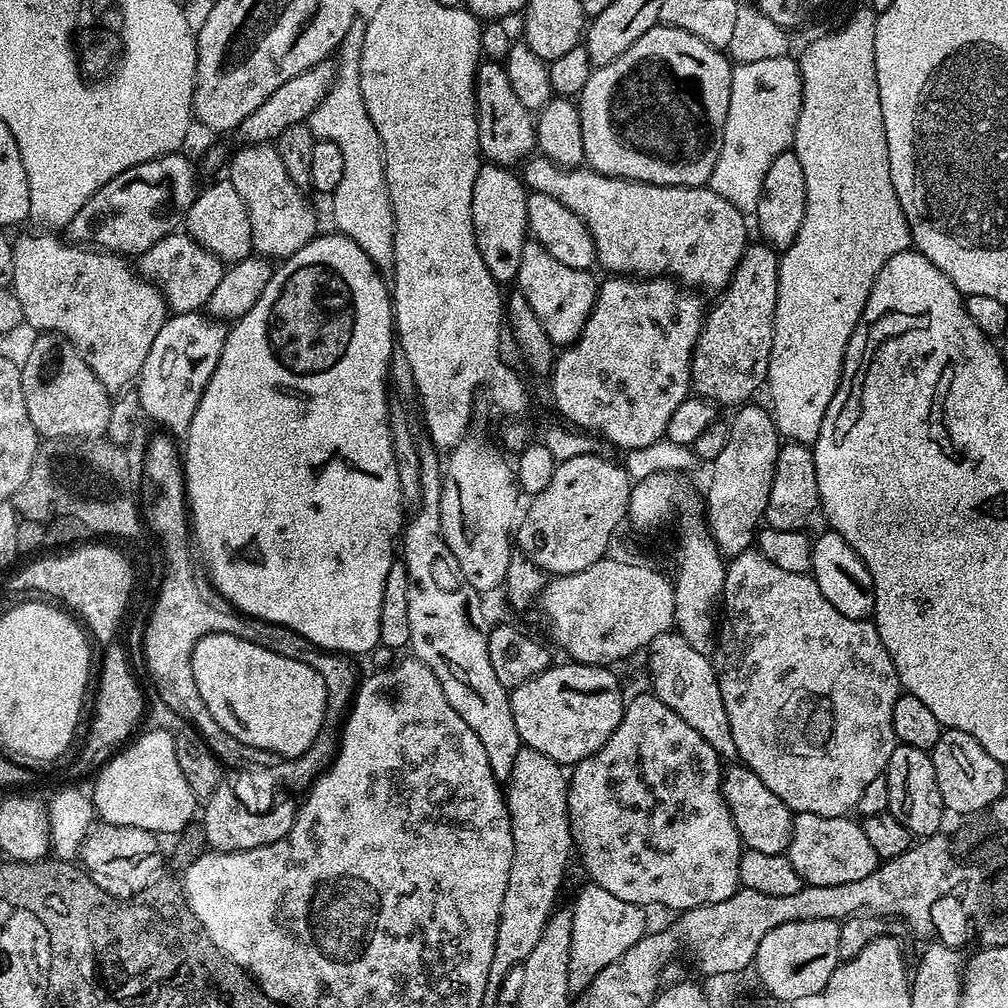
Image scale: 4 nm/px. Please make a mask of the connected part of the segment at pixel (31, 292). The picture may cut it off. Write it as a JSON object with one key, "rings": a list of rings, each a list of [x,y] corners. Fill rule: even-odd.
{"rings":[[[32,230],[29,236],[16,236],[12,242],[14,250],[14,278],[11,289],[16,293],[18,302],[22,302],[24,324],[37,328],[40,334],[64,336],[76,351],[86,358],[90,370],[98,374],[109,394],[120,394],[131,389],[140,379],[142,362],[154,346],[158,330],[162,330],[164,321],[170,315],[170,309],[164,303],[164,295],[151,280],[145,280],[135,267],[132,268],[125,257],[97,250],[91,246],[81,246],[67,239],[59,240],[59,235],[48,230]]]}

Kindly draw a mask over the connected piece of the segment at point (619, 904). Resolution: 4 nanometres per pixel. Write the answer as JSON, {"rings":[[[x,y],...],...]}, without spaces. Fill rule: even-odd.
{"rings":[[[587,883],[586,888],[579,892],[576,902],[572,904],[572,924],[571,924],[571,948],[568,951],[570,954],[570,962],[567,968],[567,986],[569,993],[580,995],[584,992],[586,986],[593,981],[610,962],[616,961],[634,946],[634,944],[646,935],[648,926],[646,926],[645,909],[639,905],[630,902],[622,901],[622,898],[617,898],[608,890],[603,890],[597,884]]]}

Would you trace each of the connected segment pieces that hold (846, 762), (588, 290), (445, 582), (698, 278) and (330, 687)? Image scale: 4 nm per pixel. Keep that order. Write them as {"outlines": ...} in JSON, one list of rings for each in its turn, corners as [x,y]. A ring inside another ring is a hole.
{"outlines":[[[[749,550],[731,557],[726,565],[714,665],[718,689],[722,694],[723,705],[726,706],[726,716],[737,747],[739,763],[758,774],[758,778],[762,778],[768,789],[773,794],[778,794],[778,798],[782,798],[782,802],[786,802],[786,806],[791,808],[793,813],[809,812],[822,818],[838,818],[855,813],[858,798],[862,798],[867,784],[887,773],[890,754],[894,754],[898,743],[894,734],[894,702],[898,702],[902,689],[898,670],[894,670],[894,662],[890,662],[890,654],[886,654],[886,646],[882,646],[882,638],[875,623],[871,619],[855,620],[846,618],[846,614],[838,614],[838,610],[834,610],[834,606],[826,602],[822,590],[818,590],[818,582],[811,574],[793,574],[791,570],[781,570],[758,550]]],[[[535,242],[525,243],[522,250],[522,262],[518,266],[515,283],[518,289],[530,302],[530,307],[537,314],[538,322],[546,332],[552,343],[556,346],[572,344],[582,334],[582,326],[586,326],[586,318],[590,318],[590,310],[596,301],[597,281],[592,281],[591,271],[574,266],[565,266],[558,262],[558,258],[550,258],[550,254],[540,244]]],[[[427,434],[421,435],[417,439],[416,446],[421,467],[421,498],[414,506],[413,512],[416,513],[413,516],[411,513],[410,519],[402,528],[402,548],[404,544],[402,562],[406,566],[406,574],[410,578],[410,652],[415,659],[422,661],[432,671],[434,678],[438,678],[438,682],[442,686],[442,694],[446,694],[446,702],[450,702],[450,706],[454,706],[454,710],[458,710],[458,718],[462,718],[462,722],[466,722],[466,726],[470,726],[470,730],[474,730],[474,734],[478,734],[478,742],[482,742],[482,746],[486,750],[486,759],[490,761],[490,770],[494,770],[494,778],[501,782],[506,782],[514,770],[514,758],[518,758],[518,750],[522,747],[520,735],[514,726],[512,697],[509,689],[504,688],[502,682],[498,682],[498,678],[494,674],[494,666],[490,666],[490,650],[488,649],[490,621],[484,617],[484,604],[480,601],[483,600],[481,593],[477,592],[474,586],[470,586],[470,582],[466,582],[466,574],[462,574],[462,566],[458,566],[458,558],[454,558],[454,554],[450,554],[450,546],[446,546],[444,541],[442,526],[440,525],[440,503],[442,502],[442,490],[444,489],[441,453],[432,445],[432,439]]],[[[533,154],[524,161],[522,165],[522,179],[532,192],[550,194],[550,198],[562,202],[562,206],[566,206],[566,210],[574,210],[574,214],[578,214],[578,218],[582,218],[582,222],[588,228],[588,232],[592,236],[592,241],[596,244],[596,259],[599,267],[604,267],[606,270],[605,273],[608,274],[639,274],[644,278],[654,276],[668,277],[684,286],[696,286],[692,284],[701,284],[706,291],[719,294],[724,291],[724,287],[730,282],[734,270],[742,258],[744,249],[747,248],[750,243],[748,224],[744,221],[747,220],[745,213],[737,210],[730,202],[726,202],[726,198],[722,198],[722,194],[718,194],[710,186],[687,188],[686,186],[658,186],[657,184],[647,184],[646,182],[638,182],[637,180],[623,180],[622,178],[614,178],[613,176],[596,172],[594,169],[587,166],[570,169],[563,168],[552,160],[547,160],[542,154]]],[[[244,615],[244,632],[239,632],[236,636],[246,642],[254,642],[258,646],[266,646],[266,650],[274,650],[274,654],[282,654],[286,658],[306,662],[306,666],[314,666],[314,670],[318,670],[318,674],[322,674],[322,682],[326,682],[328,701],[326,702],[324,725],[316,740],[324,740],[324,744],[328,744],[328,740],[340,740],[345,719],[349,715],[358,687],[356,668],[348,661],[351,659],[347,655],[316,647],[298,633],[290,631],[286,626],[271,624],[253,616]]]]}

